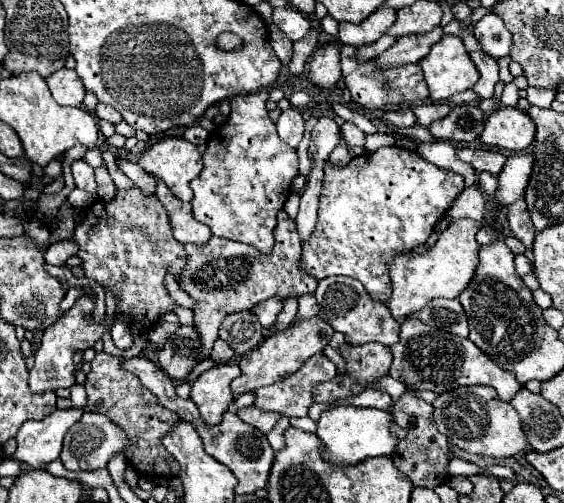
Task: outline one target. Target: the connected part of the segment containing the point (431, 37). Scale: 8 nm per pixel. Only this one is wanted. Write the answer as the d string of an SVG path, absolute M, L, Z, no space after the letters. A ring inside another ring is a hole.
M437 25L429 33L419 35L401 35L397 37L395 45L389 47L385 53L377 55L373 61L379 67L391 67L391 65L405 65L405 63L419 63L429 51L431 45L437 43L443 37L443 27Z

